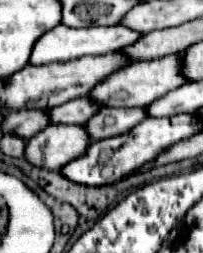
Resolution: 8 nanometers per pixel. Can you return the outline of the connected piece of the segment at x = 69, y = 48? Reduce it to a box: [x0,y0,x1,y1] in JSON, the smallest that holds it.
[29,24,139,66]

